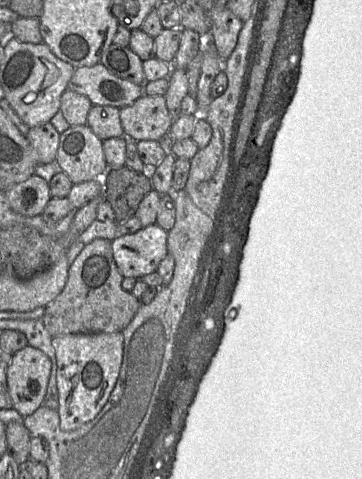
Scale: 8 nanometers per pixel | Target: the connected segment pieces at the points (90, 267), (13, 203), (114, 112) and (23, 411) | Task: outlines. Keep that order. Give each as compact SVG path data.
M95 239L86 244L70 264L68 279L61 293L46 307L42 317L49 334L122 332L138 311L141 301L122 287L123 275L113 257L111 241Z
M37 175L11 186L5 194L11 209L28 217L41 215L52 198L49 182Z
M93 105L88 114L87 125L102 140L124 137L120 120L120 108Z
M27 345L12 355L7 367L8 392L13 408L24 418L43 405L51 373L51 361L41 350Z

